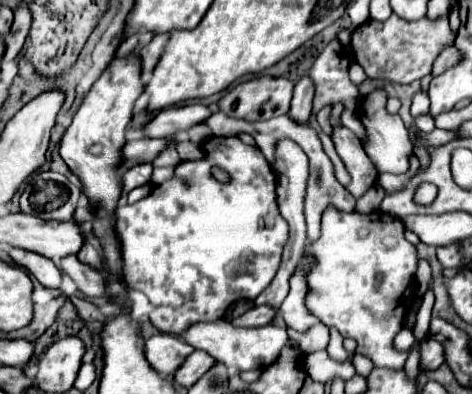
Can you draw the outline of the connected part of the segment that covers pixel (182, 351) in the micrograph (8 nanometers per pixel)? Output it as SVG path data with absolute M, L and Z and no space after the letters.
M156 334L152 338L148 338L146 342L146 360L150 362L150 366L162 374L162 376L170 376L178 370L178 366L186 360L186 356L192 352L194 348L190 344L186 344L182 338L172 336L172 334Z

